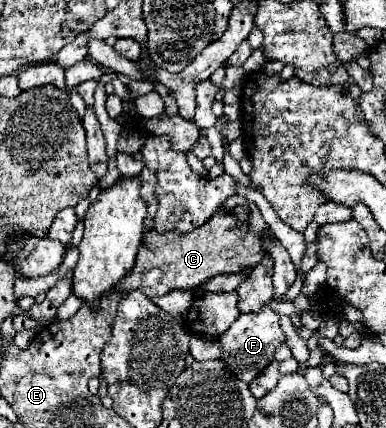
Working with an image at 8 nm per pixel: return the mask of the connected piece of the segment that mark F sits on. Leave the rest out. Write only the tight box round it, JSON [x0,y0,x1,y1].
[219,305,285,383]

